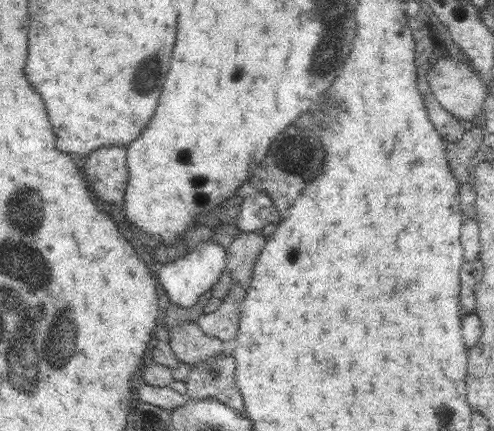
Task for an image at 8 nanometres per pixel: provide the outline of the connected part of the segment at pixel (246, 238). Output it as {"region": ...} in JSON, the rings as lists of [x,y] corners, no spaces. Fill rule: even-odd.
{"region":[[[239,232],[239,236],[225,250],[227,270],[231,272],[233,280],[237,280],[245,290],[251,284],[255,260],[261,254],[265,244],[267,244],[267,238],[263,238],[261,232]]]}

